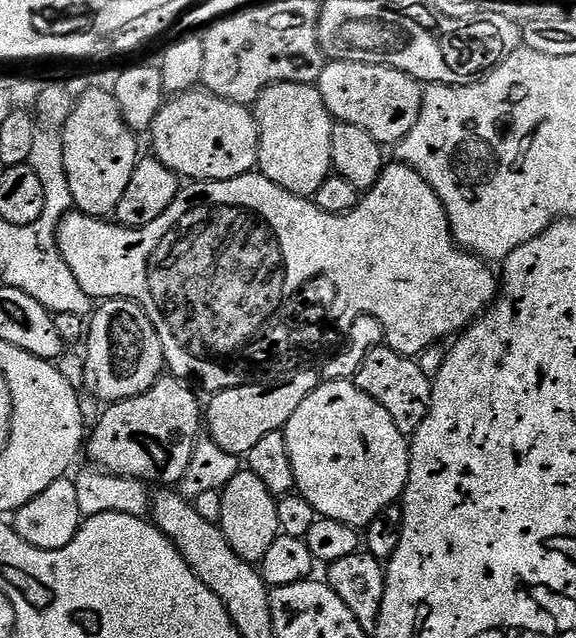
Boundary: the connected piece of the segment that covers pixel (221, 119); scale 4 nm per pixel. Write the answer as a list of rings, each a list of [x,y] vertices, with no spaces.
[[[205,89],[186,91],[183,95],[167,98],[160,113],[156,113],[156,121],[150,126],[148,138],[154,146],[153,158],[159,159],[186,181],[228,181],[232,177],[251,174],[258,165],[258,122],[254,120],[253,110],[241,103],[224,101]]]

